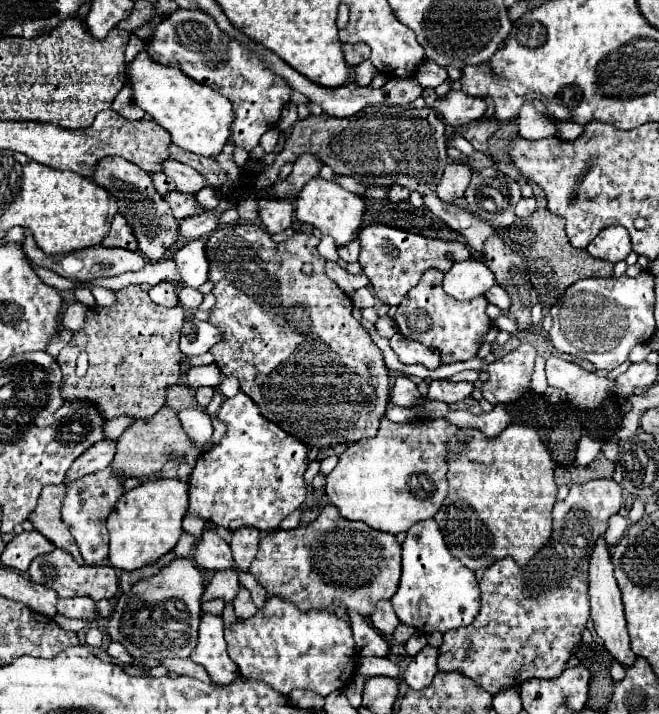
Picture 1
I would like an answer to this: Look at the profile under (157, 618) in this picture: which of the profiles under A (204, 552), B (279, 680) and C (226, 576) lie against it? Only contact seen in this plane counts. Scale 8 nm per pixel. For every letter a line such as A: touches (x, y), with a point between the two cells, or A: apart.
A: touches (194, 563)
B: apart
C: touches (202, 594)

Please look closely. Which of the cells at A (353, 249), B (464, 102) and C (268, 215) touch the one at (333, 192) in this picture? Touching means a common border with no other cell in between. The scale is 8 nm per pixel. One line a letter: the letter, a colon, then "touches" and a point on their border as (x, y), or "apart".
A: touches (348, 242)
B: apart
C: touches (294, 209)

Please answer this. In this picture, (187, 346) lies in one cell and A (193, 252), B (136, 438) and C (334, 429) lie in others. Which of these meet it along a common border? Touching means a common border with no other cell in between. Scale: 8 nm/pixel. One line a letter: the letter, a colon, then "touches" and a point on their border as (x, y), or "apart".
A: apart
B: apart
C: touches (220, 329)

